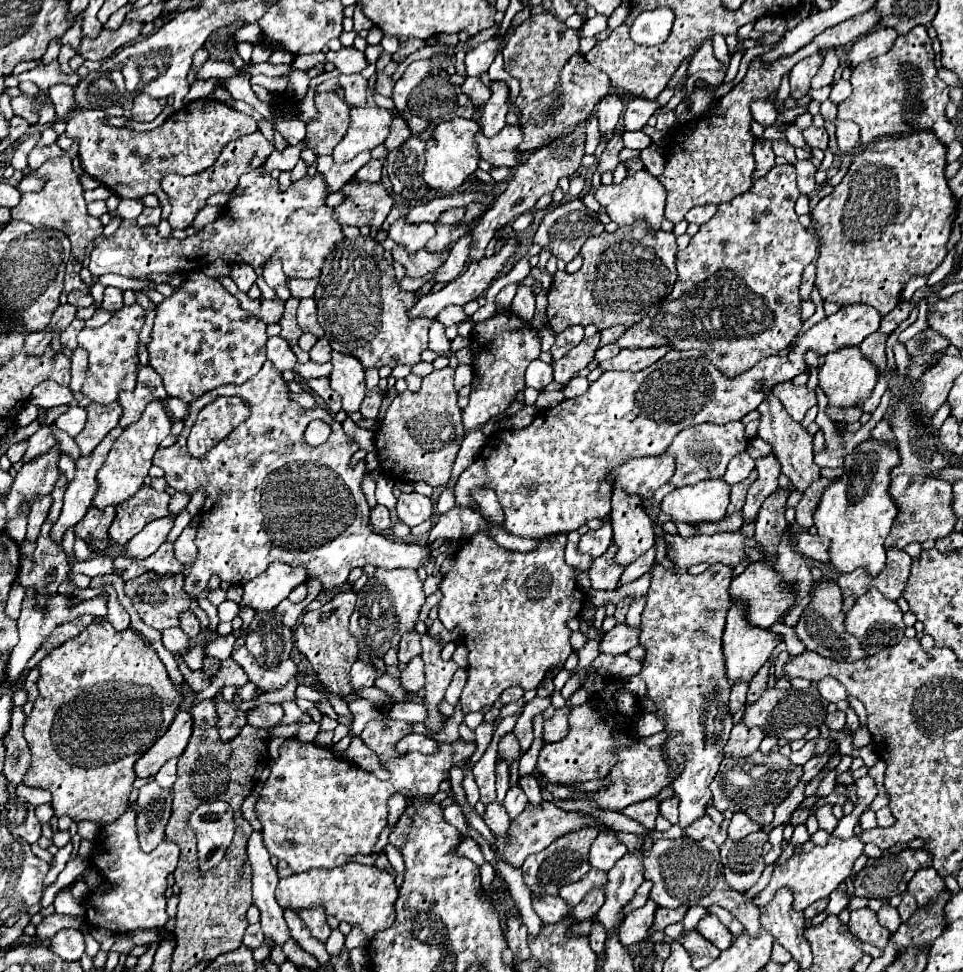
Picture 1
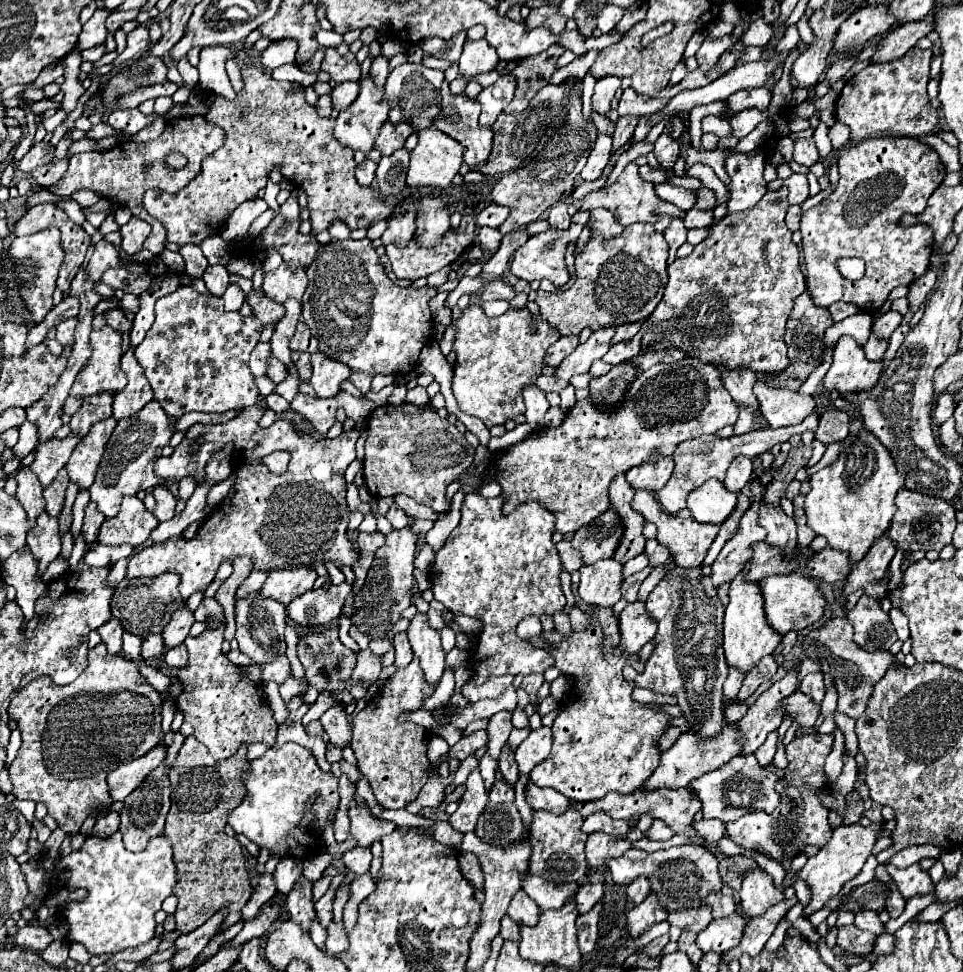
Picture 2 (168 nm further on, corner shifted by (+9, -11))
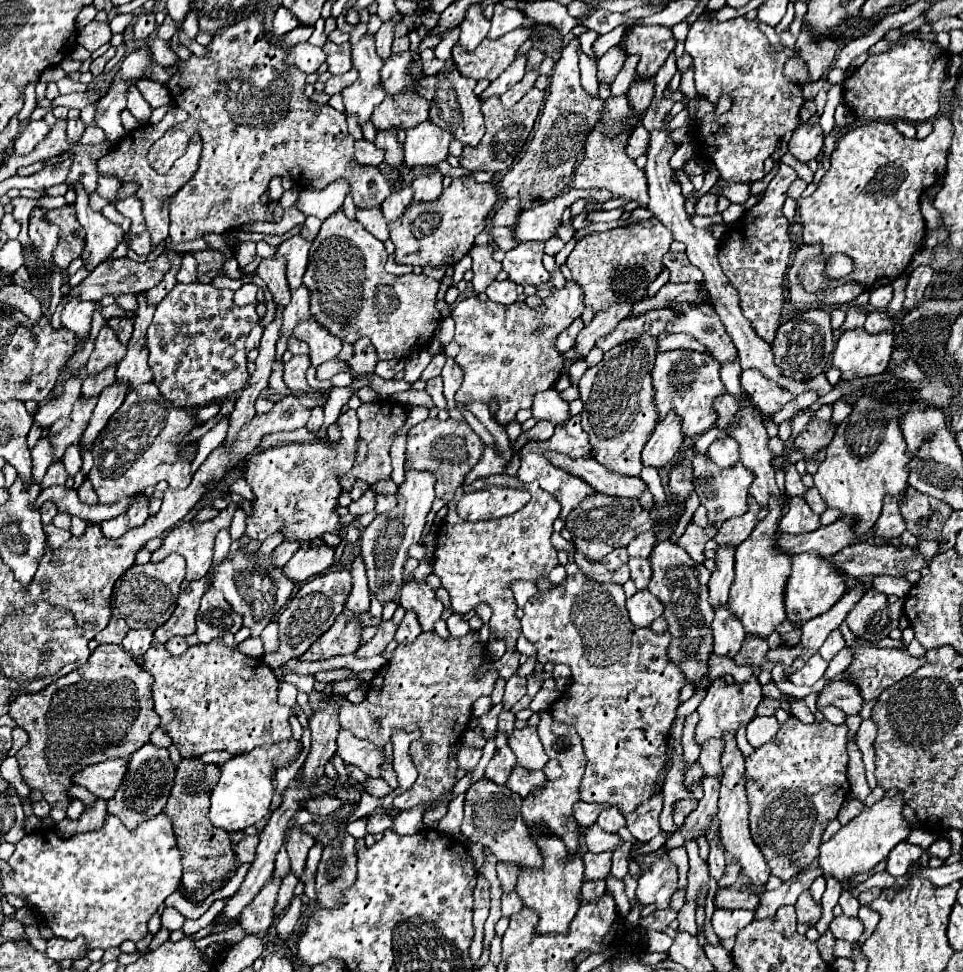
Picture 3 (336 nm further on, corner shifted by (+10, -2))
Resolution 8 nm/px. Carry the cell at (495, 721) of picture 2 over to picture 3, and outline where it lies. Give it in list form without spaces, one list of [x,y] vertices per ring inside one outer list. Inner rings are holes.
[[[511,676],[505,686],[505,696],[503,696],[503,710],[511,710],[523,696],[525,696],[525,686],[527,680],[521,676]]]

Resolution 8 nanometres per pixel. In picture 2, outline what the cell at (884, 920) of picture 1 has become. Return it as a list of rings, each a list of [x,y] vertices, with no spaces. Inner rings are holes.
[[[870,909],[858,911],[858,913],[854,915],[854,925],[856,925],[858,929],[866,929],[866,931],[870,931],[870,933],[874,933],[874,935],[880,935],[880,933],[884,931],[884,925],[882,925],[880,919],[878,919],[878,913],[874,913],[874,911],[870,911]]]

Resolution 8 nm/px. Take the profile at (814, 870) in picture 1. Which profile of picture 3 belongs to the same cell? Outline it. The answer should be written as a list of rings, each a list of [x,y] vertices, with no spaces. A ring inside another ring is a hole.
[[[897,794],[895,798],[883,798],[875,806],[865,808],[845,826],[841,826],[841,830],[829,842],[823,842],[819,846],[817,864],[823,870],[823,874],[835,878],[839,884],[847,884],[853,876],[871,872],[873,866],[883,858],[887,858],[889,852],[899,842],[903,842],[911,830],[909,822],[901,814],[901,808],[903,808],[903,794]]]

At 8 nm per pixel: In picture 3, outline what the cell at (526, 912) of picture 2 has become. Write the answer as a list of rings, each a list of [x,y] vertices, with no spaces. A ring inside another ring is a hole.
[[[499,862],[499,864],[497,864],[497,874],[499,874],[499,880],[501,880],[503,892],[505,892],[505,894],[513,892],[513,890],[515,890],[515,884],[517,884],[517,878],[519,878],[519,868],[513,866],[513,864]]]

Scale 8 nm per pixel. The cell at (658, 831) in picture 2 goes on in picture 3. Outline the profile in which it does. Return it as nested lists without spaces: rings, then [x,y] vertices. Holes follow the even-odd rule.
[[[659,794],[645,800],[641,808],[637,808],[627,816],[627,828],[639,842],[647,842],[661,832],[661,826],[659,826],[661,808],[663,808],[663,796]]]

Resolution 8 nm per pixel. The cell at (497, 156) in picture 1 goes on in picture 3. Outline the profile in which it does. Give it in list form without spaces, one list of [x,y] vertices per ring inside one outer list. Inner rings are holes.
[[[443,68],[437,74],[421,80],[421,88],[417,88],[417,94],[429,102],[429,110],[431,110],[429,120],[433,124],[443,126],[445,130],[449,128],[453,138],[459,140],[463,146],[477,146],[486,131],[480,98],[477,98],[473,92],[475,84],[477,82],[473,78],[463,78],[455,68]]]

